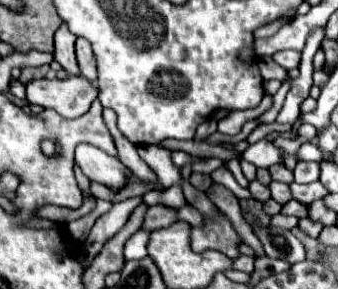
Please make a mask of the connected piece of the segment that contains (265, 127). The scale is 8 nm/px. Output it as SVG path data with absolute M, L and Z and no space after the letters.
M276 121L270 124L262 124L253 130L253 132L248 136L246 141L249 145L266 138L266 136L272 132L285 132L291 129L291 125L279 125Z

